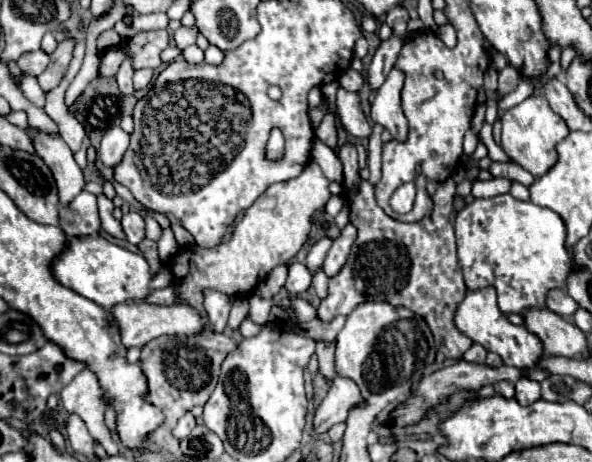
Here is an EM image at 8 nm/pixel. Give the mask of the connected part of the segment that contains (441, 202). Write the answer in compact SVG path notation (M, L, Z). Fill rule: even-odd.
M343 144L339 148L339 160L343 164L343 192L347 194L345 202L349 204L349 222L357 226L359 234L351 246L345 266L329 278L329 292L317 308L319 320L329 322L339 314L347 316L365 300L383 300L393 306L405 306L425 318L433 332L435 346L445 354L445 358L461 360L473 342L453 328L453 308L457 308L467 290L457 264L455 232L451 224L455 182L451 178L441 182L433 196L431 214L419 222L407 224L387 216L377 206L373 184L359 176L357 150L351 144Z

